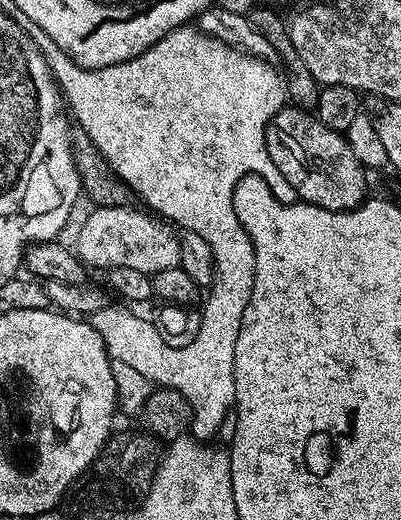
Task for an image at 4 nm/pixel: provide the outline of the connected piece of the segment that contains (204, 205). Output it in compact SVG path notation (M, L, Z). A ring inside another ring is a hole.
M184 25L169 32L161 37L161 41L145 49L145 53L117 65L83 67L54 45L44 46L42 53L48 62L56 65L56 82L69 104L70 112L77 123L79 118L82 132L93 140L107 160L108 167L134 194L136 191L149 203L154 212L186 231L205 237L205 241L209 241L215 250L217 278L210 292L211 300L207 308L201 311L201 333L197 333L189 345L169 345L152 320L150 323L142 319L135 312L138 310L127 305L97 309L97 313L89 317L91 327L97 329L101 341L105 341L108 355L116 364L124 363L129 370L136 371L143 379L152 379L159 387L172 387L174 391L181 392L191 401L194 434L203 441L214 440L219 426L235 407L237 337L251 304L257 273L255 242L237 217L233 195L235 186L246 175L276 170L275 162L267 152L267 129L271 118L289 103L284 72L267 63L271 61L266 58L207 35L195 25Z

